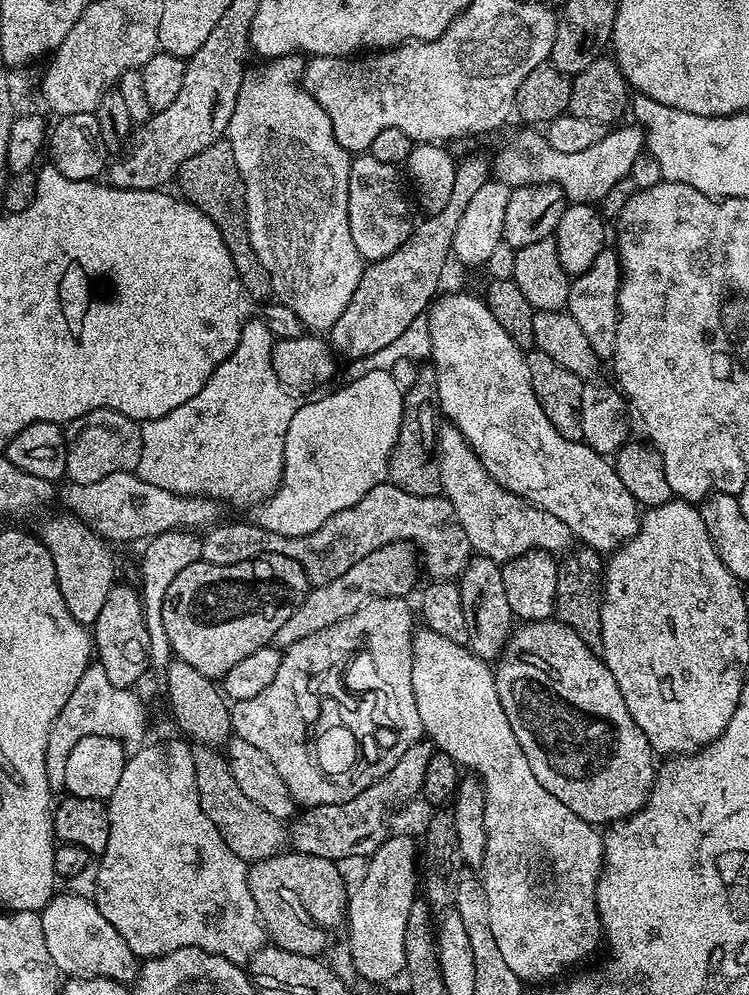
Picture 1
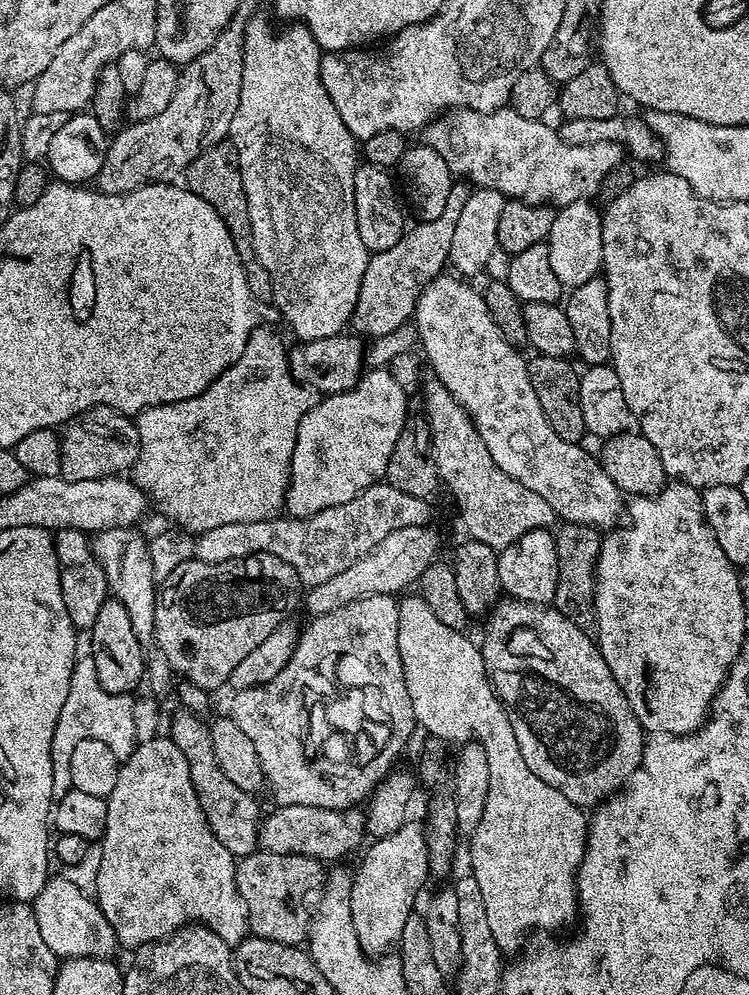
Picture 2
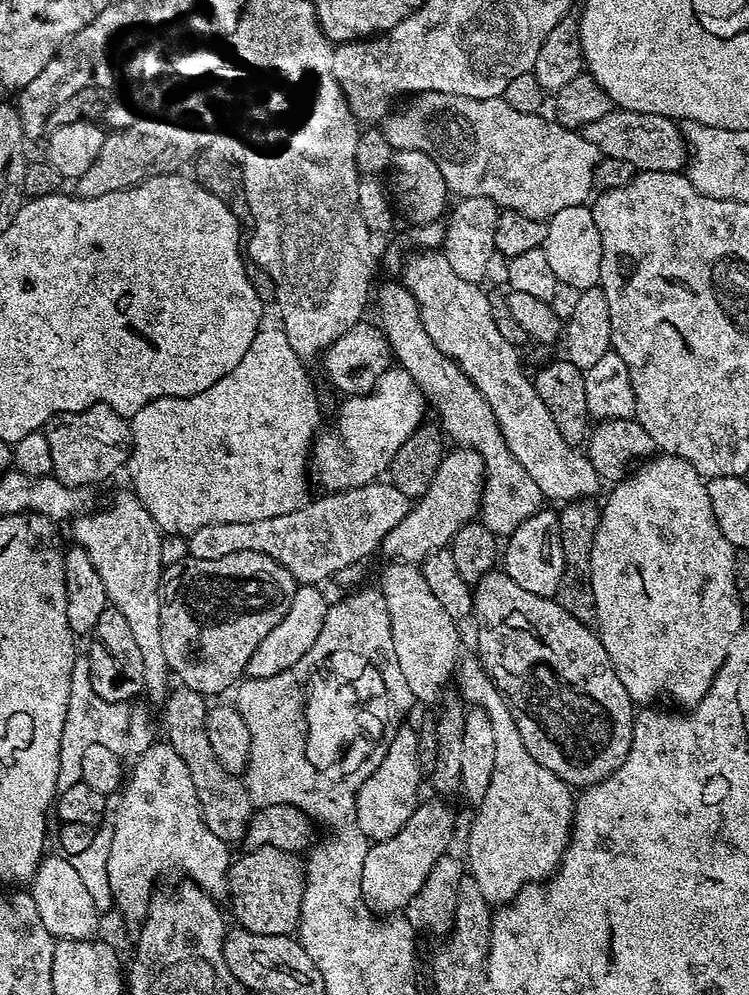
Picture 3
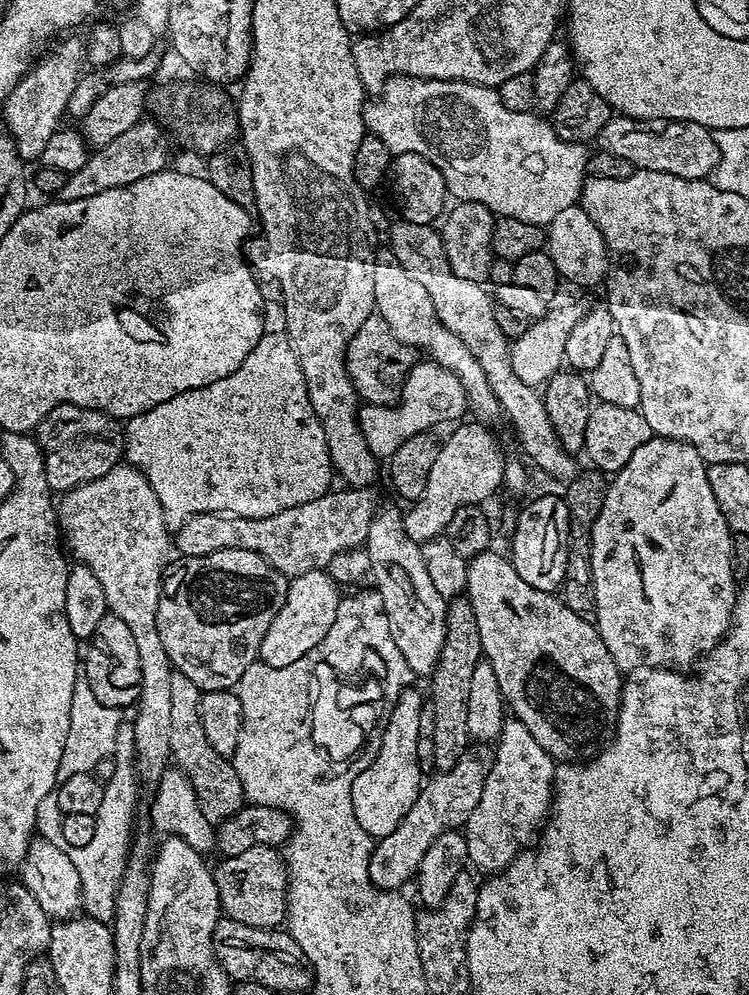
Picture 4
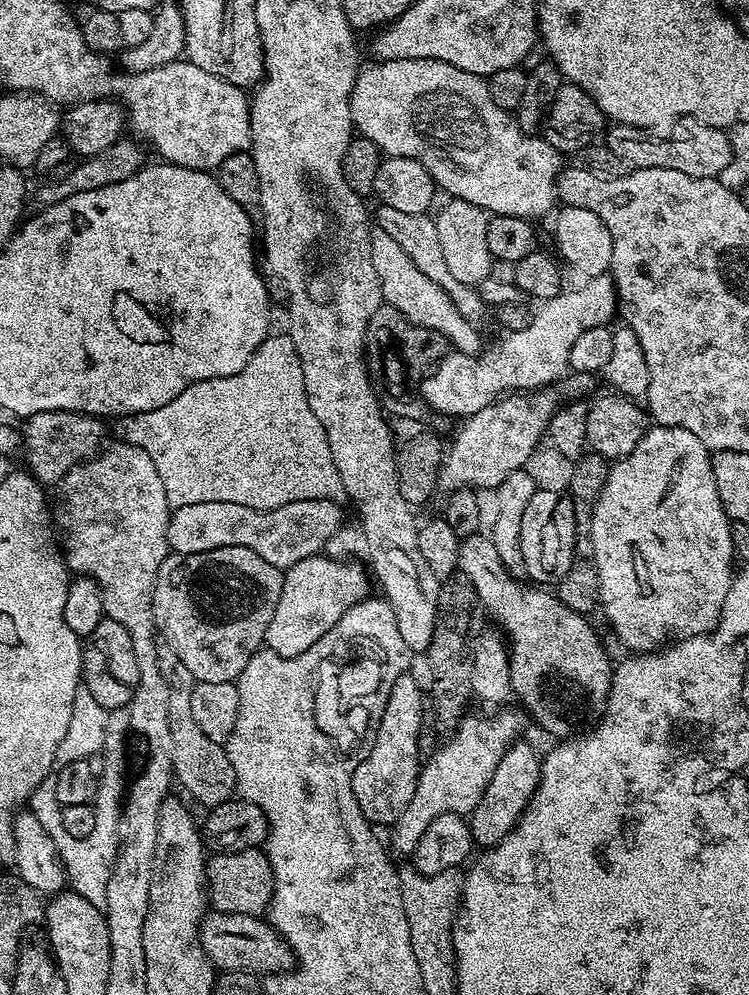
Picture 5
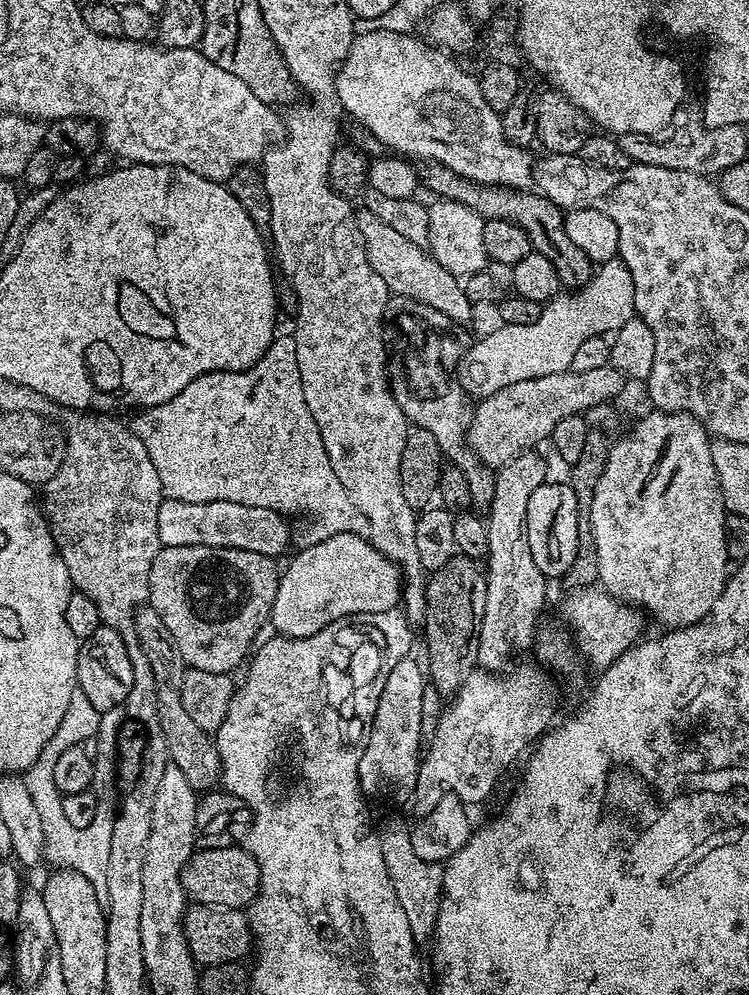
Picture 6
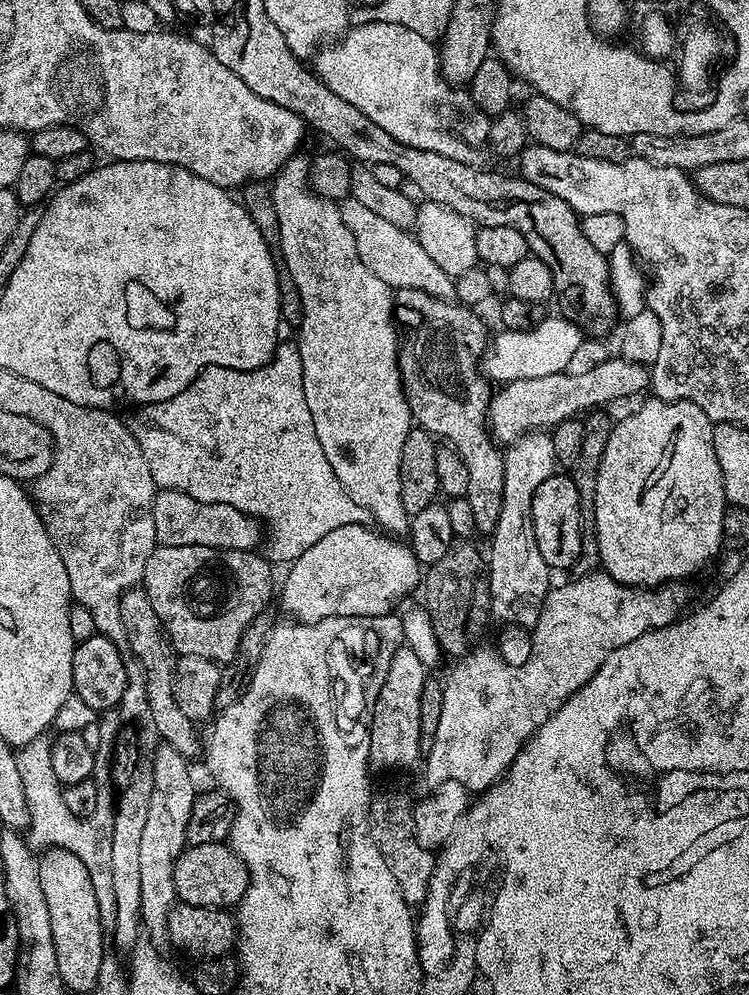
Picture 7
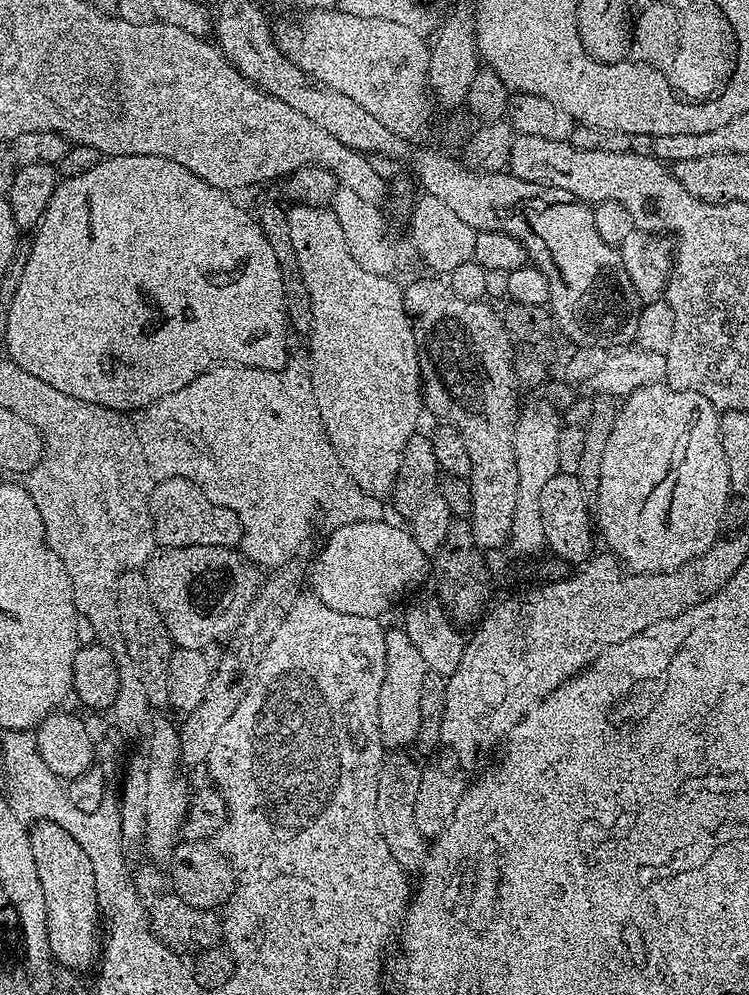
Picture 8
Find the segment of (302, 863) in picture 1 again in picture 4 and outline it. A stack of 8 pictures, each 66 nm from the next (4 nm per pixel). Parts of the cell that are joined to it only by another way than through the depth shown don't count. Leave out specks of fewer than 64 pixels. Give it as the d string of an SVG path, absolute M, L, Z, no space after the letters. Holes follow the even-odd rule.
M273 845L266 846L250 846L250 850L242 850L242 854L234 854L233 856L223 857L219 861L220 865L215 865L214 875L216 885L218 886L218 898L220 899L220 911L227 919L234 922L246 922L246 926L254 926L255 928L280 928L285 923L286 913L288 911L288 865L284 863L284 857Z

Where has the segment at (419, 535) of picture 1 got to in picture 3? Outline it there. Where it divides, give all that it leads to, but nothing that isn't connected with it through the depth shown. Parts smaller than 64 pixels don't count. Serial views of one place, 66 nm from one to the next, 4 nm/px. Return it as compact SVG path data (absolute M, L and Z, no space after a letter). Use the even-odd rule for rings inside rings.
M373 482L363 484L361 488L351 488L345 492L320 494L317 500L309 499L301 508L290 514L278 514L278 518L265 518L254 522L218 522L202 526L187 537L188 556L193 560L209 560L210 558L226 558L226 554L239 552L257 552L274 558L294 577L297 585L323 585L323 580L336 576L347 570L351 564L364 560L372 551L379 549L384 543L386 534L406 518L412 509L413 501L402 490L398 490L390 482Z

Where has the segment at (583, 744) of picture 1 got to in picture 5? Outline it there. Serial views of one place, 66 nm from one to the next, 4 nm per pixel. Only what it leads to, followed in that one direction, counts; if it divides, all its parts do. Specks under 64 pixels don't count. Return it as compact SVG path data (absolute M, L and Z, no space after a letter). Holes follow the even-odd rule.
M488 534L461 539L458 572L476 591L480 607L501 624L496 623L506 637L511 695L521 700L523 711L536 719L537 726L552 736L560 736L556 738L568 738L599 721L608 706L614 664L608 661L608 652L588 621L591 619L570 610L559 595L551 596L551 591L543 587L519 584L500 560Z

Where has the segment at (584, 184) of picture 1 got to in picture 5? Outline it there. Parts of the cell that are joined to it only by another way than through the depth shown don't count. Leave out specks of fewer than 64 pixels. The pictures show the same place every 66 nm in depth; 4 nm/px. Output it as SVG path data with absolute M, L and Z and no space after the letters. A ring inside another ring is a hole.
M382 60L372 62L369 68L361 67L356 73L356 84L352 88L352 97L350 98L350 114L352 115L353 129L370 142L374 142L374 146L378 146L385 157L416 159L432 175L435 180L435 187L441 193L442 191L449 192L447 194L449 197L470 202L494 216L517 216L530 221L535 221L536 216L546 215L548 211L551 213L557 207L556 180L562 171L562 163L560 164L562 154L548 145L544 141L543 135L523 132L514 119L513 113L508 112L502 106L498 106L498 102L494 102L494 98L490 98L488 82L483 76L475 76L466 70L458 70L458 66L450 66L441 60Z

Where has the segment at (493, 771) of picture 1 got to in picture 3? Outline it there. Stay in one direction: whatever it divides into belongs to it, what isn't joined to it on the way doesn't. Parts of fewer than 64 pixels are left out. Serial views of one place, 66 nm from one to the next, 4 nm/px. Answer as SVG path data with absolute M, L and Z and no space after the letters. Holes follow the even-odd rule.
M392 562L389 565L378 583L378 590L386 598L398 666L402 666L402 675L406 678L406 686L411 695L416 695L424 704L432 704L436 699L437 703L460 660L457 621L452 620L450 614L442 610L438 598L430 594L430 586L426 586L426 578L417 565L403 562ZM471 659L460 664L458 692L469 705L483 708L489 716L494 728L495 759L490 786L468 828L466 868L488 905L499 906L511 902L525 884L543 882L555 872L572 839L574 792L546 766L534 762L502 694L479 659Z

